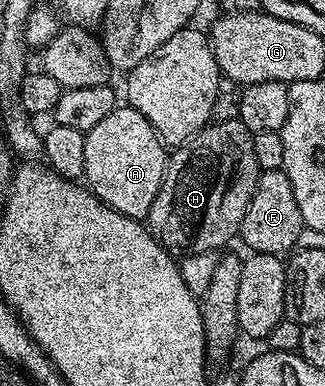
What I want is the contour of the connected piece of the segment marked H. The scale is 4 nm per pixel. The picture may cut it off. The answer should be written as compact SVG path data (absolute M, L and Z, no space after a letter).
M232 118L226 122L210 121L195 137L182 142L172 151L165 168L165 179L159 188L159 196L155 196L155 204L151 204L147 219L153 237L166 250L181 256L195 252L220 251L225 248L221 246L238 237L243 216L257 187L259 167L255 160L253 136L254 134L241 123L240 118Z

